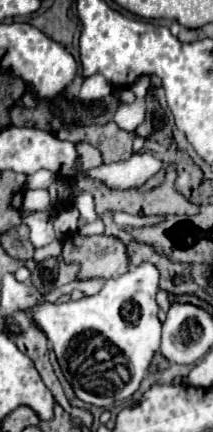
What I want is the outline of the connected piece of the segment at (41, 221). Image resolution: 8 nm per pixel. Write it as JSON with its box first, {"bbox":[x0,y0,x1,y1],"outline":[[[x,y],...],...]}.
{"bbox":[23,212,57,248],"outline":[[[23,212],[23,222],[31,230],[29,238],[35,248],[47,246],[49,242],[53,242],[57,238],[53,224],[51,224],[51,218],[45,212]]]}

